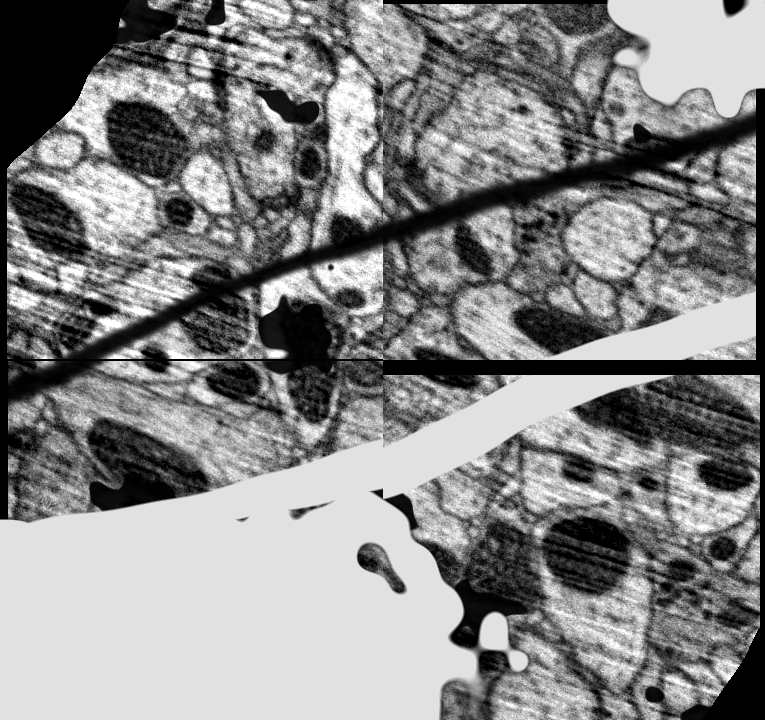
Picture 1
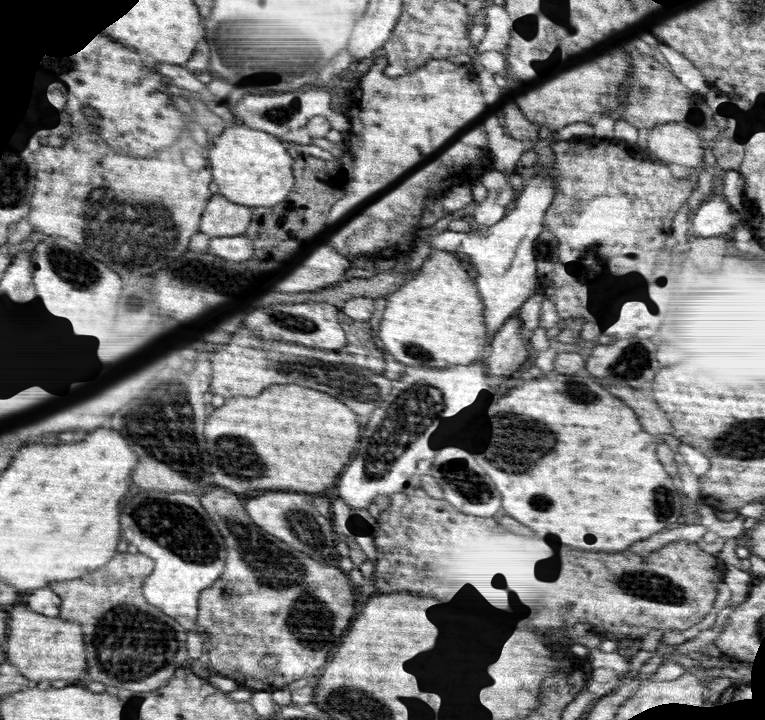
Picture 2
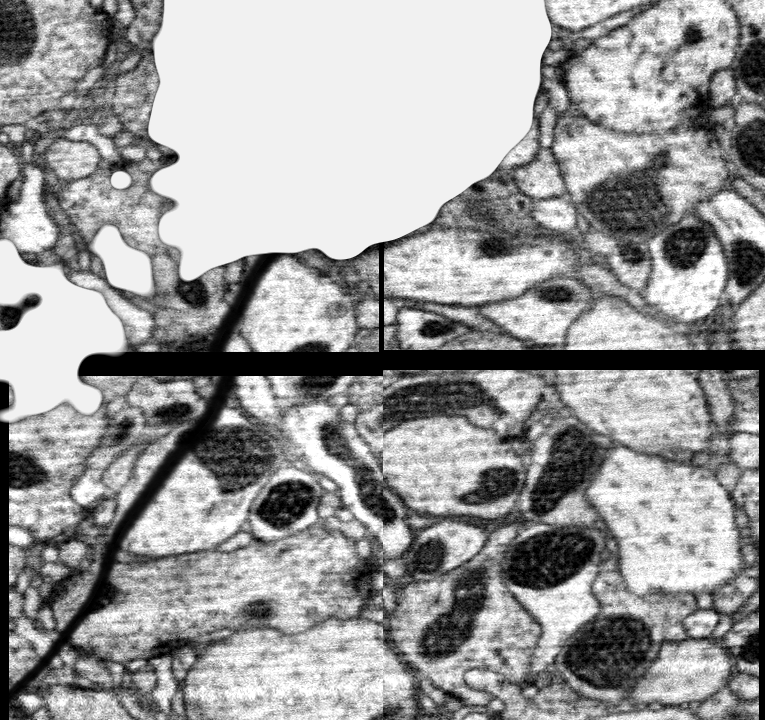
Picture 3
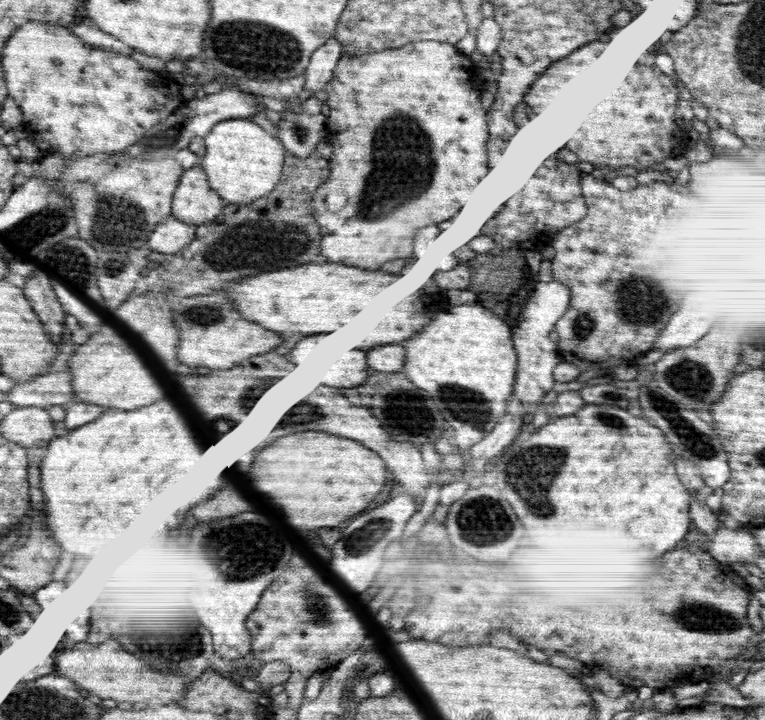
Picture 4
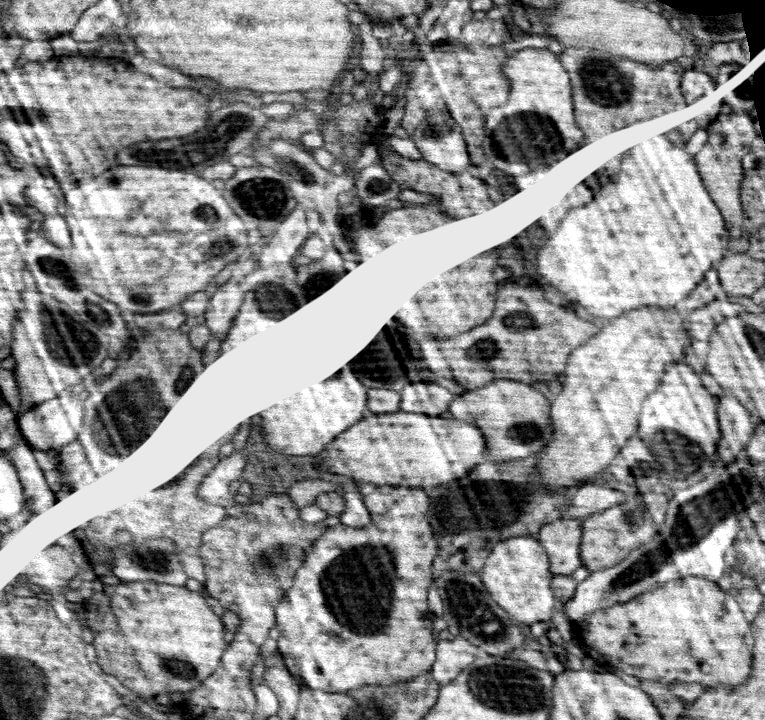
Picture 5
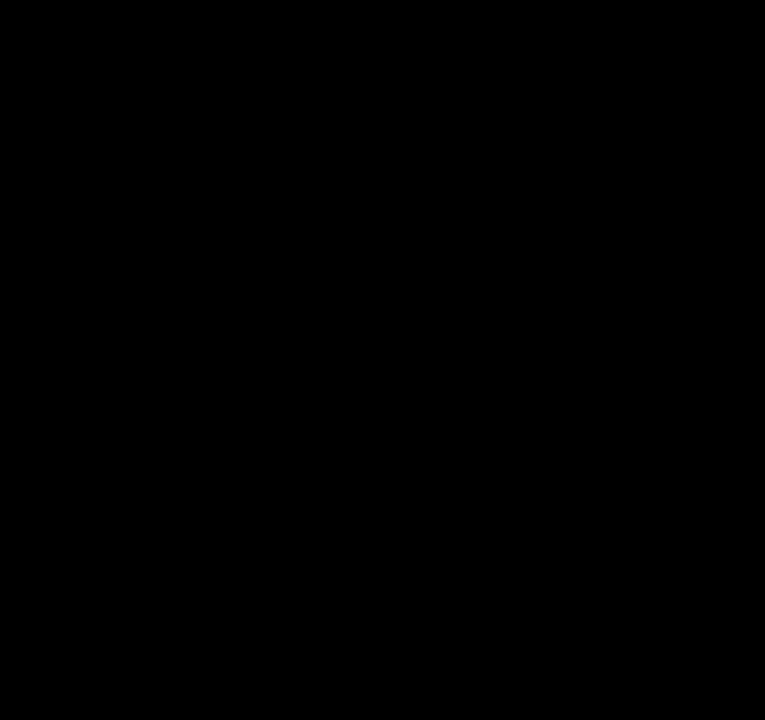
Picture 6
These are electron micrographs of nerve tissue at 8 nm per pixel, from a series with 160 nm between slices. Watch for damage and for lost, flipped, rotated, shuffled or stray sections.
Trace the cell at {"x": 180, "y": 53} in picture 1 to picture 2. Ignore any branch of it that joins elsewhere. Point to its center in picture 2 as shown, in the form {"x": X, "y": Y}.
{"x": 707, "y": 254}

